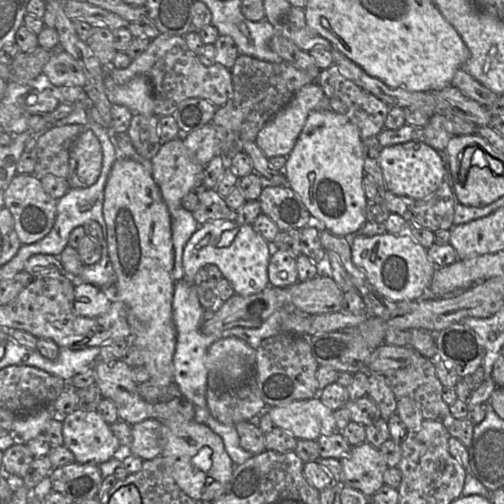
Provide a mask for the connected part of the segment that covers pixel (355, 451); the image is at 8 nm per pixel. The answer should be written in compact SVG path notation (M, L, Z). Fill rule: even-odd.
M364 442L353 446L340 461L342 465L342 485L356 489L369 498L384 485L383 475L388 465L380 450L370 443Z

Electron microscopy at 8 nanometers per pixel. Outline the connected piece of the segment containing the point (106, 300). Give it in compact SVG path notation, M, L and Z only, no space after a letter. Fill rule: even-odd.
M89 283L75 286L75 312L83 317L95 318L106 313L113 302L108 291Z

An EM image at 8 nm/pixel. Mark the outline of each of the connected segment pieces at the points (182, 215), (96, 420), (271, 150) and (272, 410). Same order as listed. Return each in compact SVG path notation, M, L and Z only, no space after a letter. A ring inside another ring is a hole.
M180 207L175 211L172 225L172 243L174 249L174 268L172 277L175 282L183 280L185 272L183 268L183 251L191 236L200 227L200 224L192 216L192 213Z
M76 409L62 419L64 446L81 464L100 465L122 452L122 447L113 434L110 424L95 411Z
M317 82L306 84L262 127L255 143L267 158L288 156L310 112L330 109L321 86Z
M317 396L280 406L267 406L266 411L274 427L284 429L298 440L317 440L338 431L333 410Z

